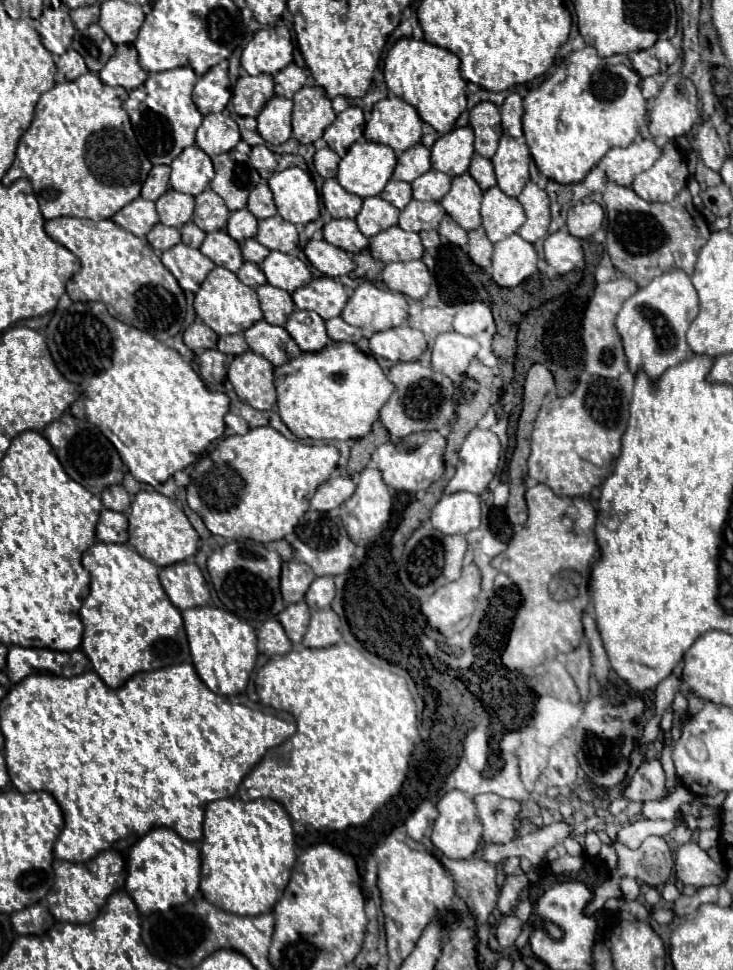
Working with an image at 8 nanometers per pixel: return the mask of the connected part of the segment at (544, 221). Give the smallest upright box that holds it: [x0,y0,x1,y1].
[517,182,549,242]

